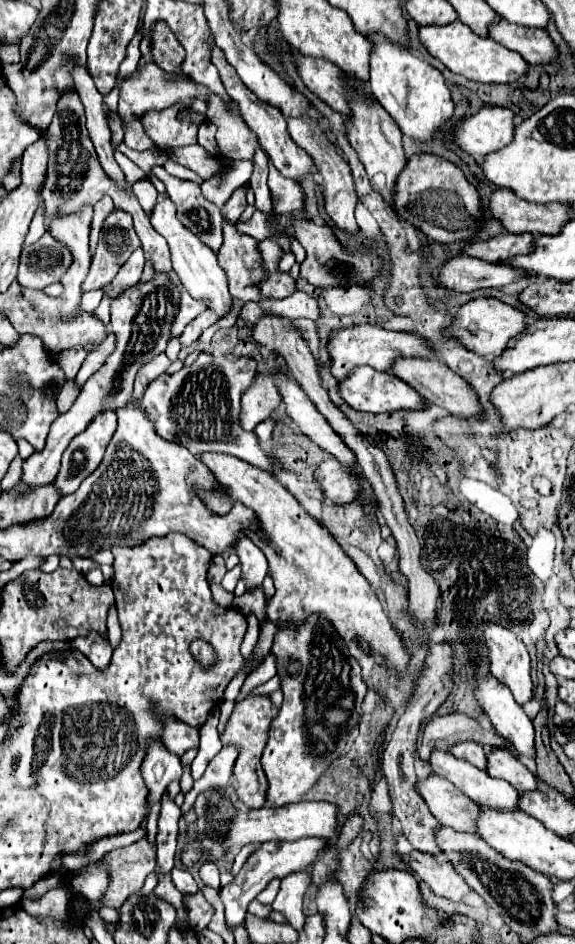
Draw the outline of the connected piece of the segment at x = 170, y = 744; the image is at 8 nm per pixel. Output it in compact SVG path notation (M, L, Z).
M159 714L159 722L163 722L163 734L161 742L171 754L183 756L189 748L199 746L199 728L191 728L185 722L177 722L177 718L171 718L167 714Z

